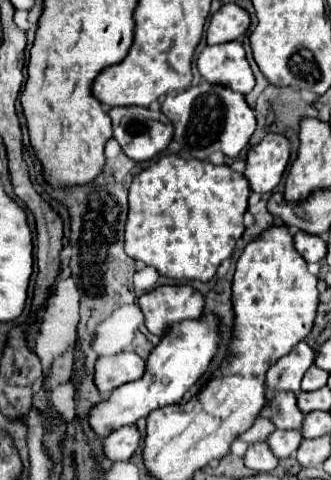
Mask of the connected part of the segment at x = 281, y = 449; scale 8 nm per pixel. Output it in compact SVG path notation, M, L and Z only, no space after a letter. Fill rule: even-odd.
M276 429L268 437L268 445L278 459L290 457L298 449L300 443L302 443L302 433L300 431L280 431L280 429Z

